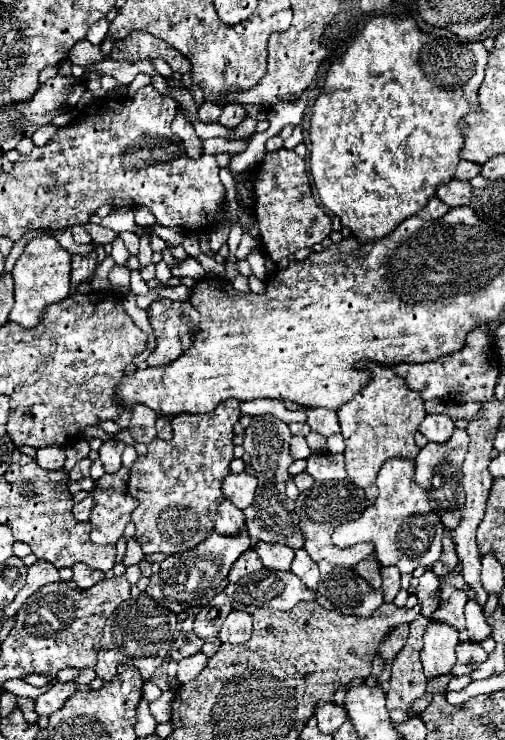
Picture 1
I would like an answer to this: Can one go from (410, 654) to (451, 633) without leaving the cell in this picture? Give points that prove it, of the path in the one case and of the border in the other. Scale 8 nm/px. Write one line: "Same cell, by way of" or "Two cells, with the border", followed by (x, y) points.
Two cells, with the border (428, 679), (424, 674), (420, 652), (423, 648), (424, 634), (431, 621)

